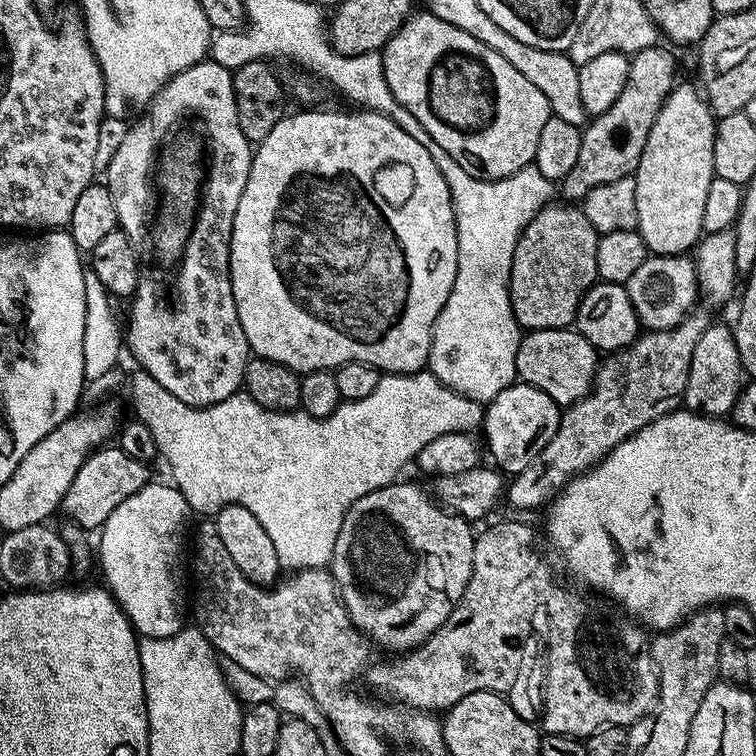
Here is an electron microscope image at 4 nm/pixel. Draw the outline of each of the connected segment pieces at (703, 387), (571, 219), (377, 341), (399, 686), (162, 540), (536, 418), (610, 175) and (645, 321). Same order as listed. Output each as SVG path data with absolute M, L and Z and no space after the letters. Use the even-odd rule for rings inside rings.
M713 322L708 325L702 338L698 338L698 346L694 346L683 407L689 412L699 412L701 416L727 417L734 406L734 398L738 398L741 383L742 369L735 331L729 325L727 328L724 324Z
M549 202L537 210L514 246L508 279L512 313L521 329L529 332L575 325L576 311L586 290L598 280L601 233L586 218L583 207L556 203Z
M352 111L356 112L296 112L293 116L292 113L286 114L278 122L278 126L274 126L274 130L270 130L270 134L266 134L266 138L259 141L252 157L250 178L246 182L246 190L242 190L242 202L238 202L238 214L234 214L234 230L232 231L230 266L232 267L234 302L238 306L238 322L242 322L242 330L246 330L246 342L255 355L274 362L282 362L282 366L293 368L295 372L301 374L335 370L350 362L372 364L384 374L411 374L421 371L428 363L428 355L432 345L432 327L442 306L446 306L446 298L450 298L450 290L454 286L454 278L458 274L458 234L456 233L456 215L452 205L450 186L446 182L446 178L442 178L442 170L438 170L434 158L430 158L430 150L426 150L426 146L422 146L422 142L410 138L410 134L406 134L406 130L402 130L402 126L398 126L390 117L381 112Z
M500 520L497 524L492 524L489 528L484 528L475 533L476 541L474 542L474 562L472 563L472 573L470 574L470 582L466 582L466 590L462 594L462 598L452 608L451 614L446 618L446 622L442 622L442 626L433 636L429 636L427 640L418 648L411 649L403 654L397 655L393 664L376 664L373 663L365 669L362 677L363 683L368 683L367 691L373 697L379 698L384 702L391 702L397 706L419 710L421 712L431 712L433 714L443 713L449 708L453 708L459 700L466 698L466 694L474 694L475 692L498 692L507 694L512 685L514 678L517 677L519 671L520 642L524 638L528 638L528 634L538 634L540 632L545 636L545 653L546 653L546 676L544 684L544 707L540 717L541 731L548 735L566 734L576 739L587 739L587 737L602 727L610 725L618 725L627 727L635 724L642 717L651 715L656 707L657 698L660 696L660 678L659 668L656 667L656 661L652 658L651 641L647 631L632 618L620 611L611 601L598 594L580 590L578 592L566 586L558 584L556 572L552 565L548 564L546 557L540 553L540 544L536 541L536 532L528 524L523 524L520 520Z
M149 482L142 490L130 494L130 498L126 498L126 502L122 502L122 506L118 506L118 510L114 510L114 514L104 520L103 528L99 529L98 568L104 571L103 583L141 637L170 638L181 630L180 575L186 572L186 568L180 565L180 551L184 548L184 523L188 516L190 509L186 498L180 496L175 486L168 482Z
M523 382L512 384L502 394L498 394L489 400L484 410L484 432L483 443L486 445L486 452L493 456L495 467L504 474L515 474L526 470L538 454L554 438L554 434L560 425L561 405L550 398L542 390ZM488 443L488 448L487 444Z
M663 46L647 48L631 57L629 77L626 86L622 87L622 94L618 95L608 110L595 117L583 129L578 162L574 162L574 170L570 170L562 182L562 188L569 196L565 197L569 201L583 201L590 190L606 186L606 182L618 182L618 178L626 178L635 173L646 146L646 138L650 138L650 126L654 126L666 98L677 83L676 60Z
M650 254L638 271L628 280L626 285L630 294L630 302L634 302L634 310L638 314L641 325L647 331L670 330L678 326L687 318L688 313L698 304L698 289L696 287L696 261L691 255L683 256L658 256Z

